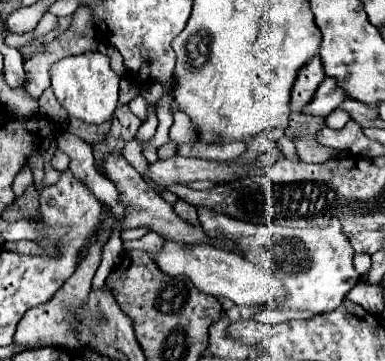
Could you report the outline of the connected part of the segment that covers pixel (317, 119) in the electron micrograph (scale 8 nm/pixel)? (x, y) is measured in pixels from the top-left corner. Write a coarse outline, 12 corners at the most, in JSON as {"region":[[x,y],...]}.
{"region":[[290,114],[286,132],[296,132],[296,152],[304,162],[326,162],[346,152],[318,142],[322,116]]}

